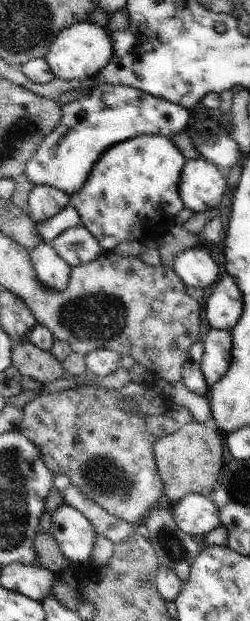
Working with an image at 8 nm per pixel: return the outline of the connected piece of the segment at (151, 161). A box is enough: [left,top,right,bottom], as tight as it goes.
[70,135,187,252]

